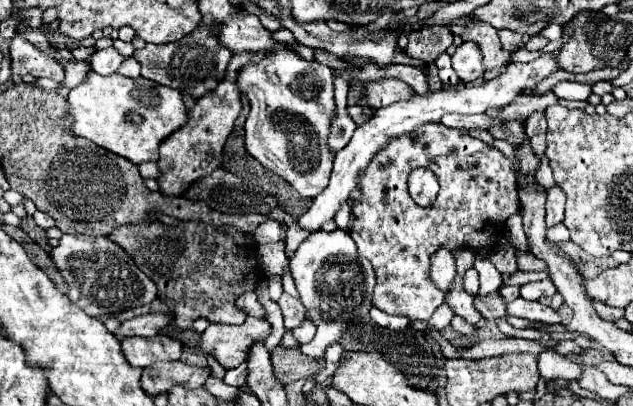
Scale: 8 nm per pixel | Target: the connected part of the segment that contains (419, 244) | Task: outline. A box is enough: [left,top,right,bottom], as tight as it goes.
[349,123,519,321]

